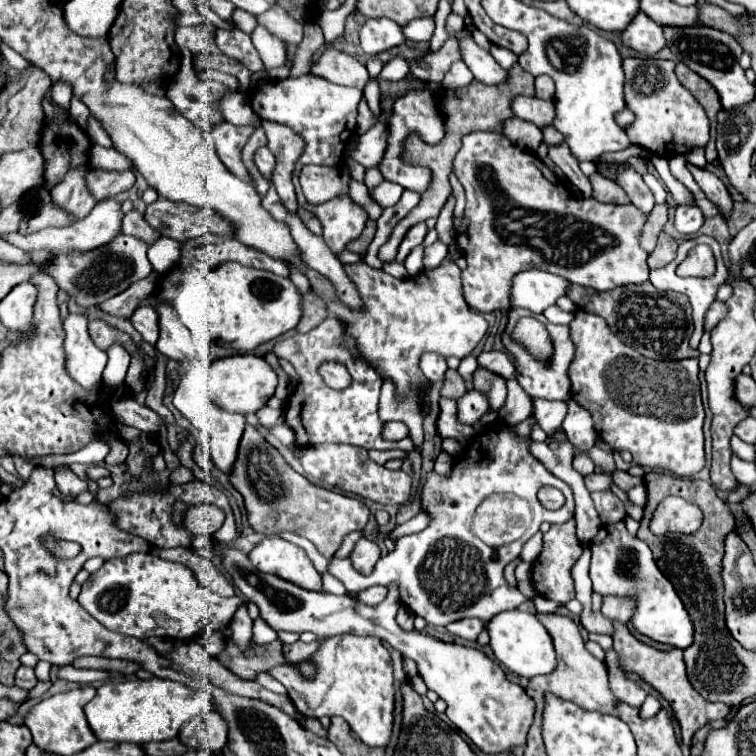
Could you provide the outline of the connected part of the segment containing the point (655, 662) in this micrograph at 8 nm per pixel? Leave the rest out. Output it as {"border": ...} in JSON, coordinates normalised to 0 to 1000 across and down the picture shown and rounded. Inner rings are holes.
{"border":[[[810,820],[812,825],[812,860],[817,860],[820,865],[820,878],[825,886],[839,886],[844,894],[849,894],[857,905],[862,905],[892,937],[892,944],[899,955],[899,966],[902,966],[902,981],[907,989],[913,989],[915,974],[921,966],[926,966],[934,952],[955,952],[960,950],[960,944],[966,942],[966,934],[955,931],[955,929],[937,929],[934,923],[929,923],[913,905],[910,894],[907,894],[907,881],[902,873],[902,860],[892,857],[892,860],[868,860],[852,849],[847,849],[825,823]],[[921,921],[921,923],[918,923]],[[918,944],[921,944],[921,955],[918,955]]]}

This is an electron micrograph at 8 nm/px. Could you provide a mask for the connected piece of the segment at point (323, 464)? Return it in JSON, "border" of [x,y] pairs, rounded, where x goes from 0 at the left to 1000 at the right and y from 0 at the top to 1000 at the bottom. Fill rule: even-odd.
{"border":[[[421,587],[410,590],[399,606],[399,616],[407,627],[413,627],[418,635],[426,635],[437,640],[439,646],[450,646],[458,651],[476,653],[479,659],[487,659],[492,664],[500,664],[505,669],[524,667],[532,669],[545,656],[545,632],[532,622],[511,622],[508,616],[492,611],[487,606],[484,593],[463,590],[463,587]]]}

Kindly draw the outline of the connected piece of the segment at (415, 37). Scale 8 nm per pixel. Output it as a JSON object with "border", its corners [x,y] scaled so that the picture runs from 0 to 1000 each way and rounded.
{"border":[[[550,24],[542,26],[537,34],[532,34],[532,45],[540,56],[569,56],[571,42],[574,42],[571,24]]]}

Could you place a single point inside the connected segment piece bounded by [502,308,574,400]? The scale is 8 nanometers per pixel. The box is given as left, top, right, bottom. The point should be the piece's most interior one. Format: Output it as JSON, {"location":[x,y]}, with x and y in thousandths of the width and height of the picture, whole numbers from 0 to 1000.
{"location":[728,503]}

